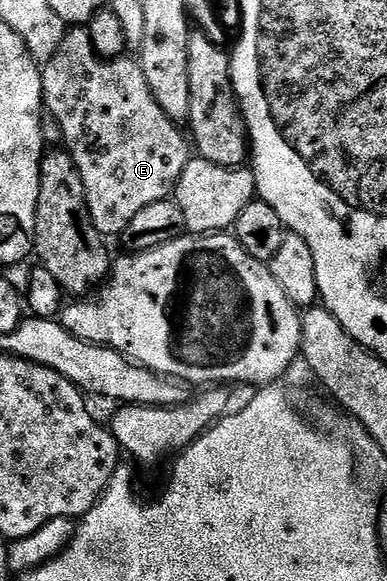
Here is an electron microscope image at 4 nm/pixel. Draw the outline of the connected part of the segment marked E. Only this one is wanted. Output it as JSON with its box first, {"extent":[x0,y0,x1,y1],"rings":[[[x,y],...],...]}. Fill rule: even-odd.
{"extent":[42,28,190,236],"rings":[[[72,28],[65,33],[64,43],[58,52],[54,52],[52,59],[42,66],[47,113],[52,113],[53,120],[60,125],[60,134],[64,137],[63,149],[74,160],[82,176],[82,188],[86,188],[86,204],[94,220],[94,228],[105,236],[123,235],[126,224],[130,224],[142,208],[169,197],[190,160],[190,142],[185,131],[183,134],[177,122],[166,116],[162,104],[158,104],[154,92],[150,92],[150,84],[146,84],[139,61],[131,57],[98,58],[90,44],[87,29]]]}

